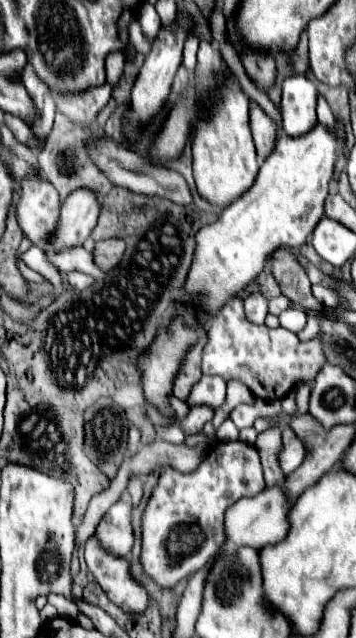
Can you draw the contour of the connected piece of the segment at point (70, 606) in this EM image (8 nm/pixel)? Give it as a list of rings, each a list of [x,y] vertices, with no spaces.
[[[50,593],[48,595],[48,603],[52,603],[58,609],[58,615],[64,617],[64,619],[68,619],[68,621],[76,621],[82,615],[82,611],[78,609],[76,601],[66,599],[66,597],[58,595],[58,593]]]

